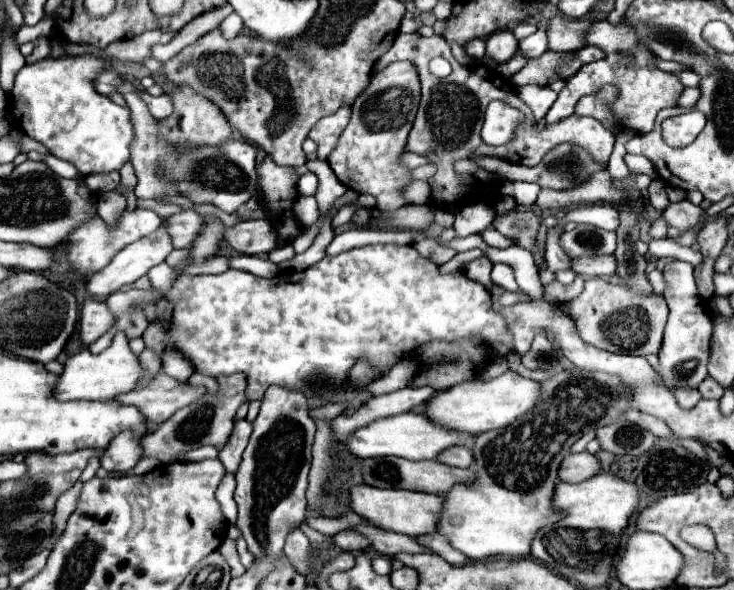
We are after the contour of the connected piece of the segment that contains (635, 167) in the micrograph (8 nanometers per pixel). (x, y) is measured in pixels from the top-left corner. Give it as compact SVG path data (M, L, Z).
M626 154L624 160L630 169L635 174L645 174L652 179L658 177L654 165L650 160L642 155Z

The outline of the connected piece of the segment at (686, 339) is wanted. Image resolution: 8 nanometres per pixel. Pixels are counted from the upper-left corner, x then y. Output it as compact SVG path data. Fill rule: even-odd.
M672 260L662 270L666 280L664 300L670 308L666 334L660 348L660 364L656 372L660 374L660 380L664 380L664 386L670 388L670 392L676 392L678 388L698 388L700 380L708 376L706 362L710 354L710 336L712 336L712 318L708 316L704 304L700 302L696 294L696 282L692 276L692 264Z

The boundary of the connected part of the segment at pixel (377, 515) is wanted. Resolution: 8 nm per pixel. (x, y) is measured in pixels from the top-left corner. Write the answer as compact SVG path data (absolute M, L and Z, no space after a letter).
M368 484L350 486L350 510L352 512L356 512L362 520L382 530L400 532L406 536L424 534L418 530L426 530L428 534L436 532L436 522L442 510L442 500L444 498L438 494L424 494L424 492L412 492L412 490L398 490L398 488L382 490L382 488L374 488Z

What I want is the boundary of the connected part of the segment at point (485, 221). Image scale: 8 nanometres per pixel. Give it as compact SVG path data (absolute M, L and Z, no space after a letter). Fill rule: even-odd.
M472 202L472 204L462 206L462 210L456 214L456 222L454 222L456 238L478 234L478 232L490 228L494 214L496 214L494 208L486 202Z

